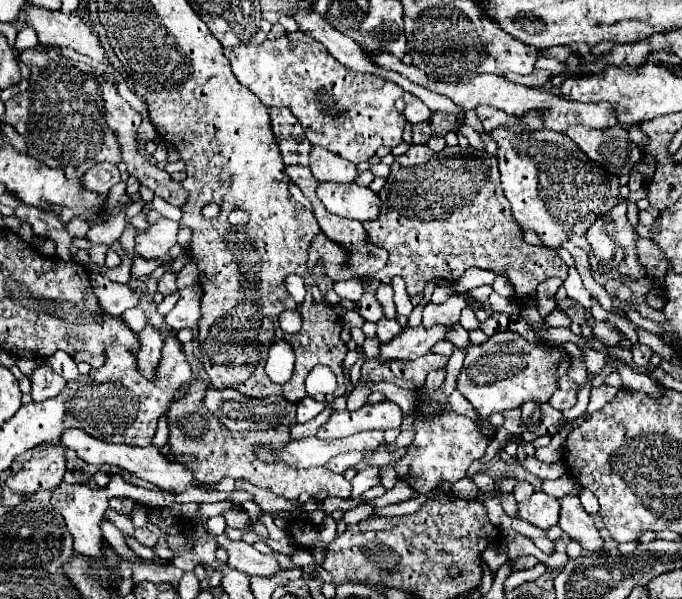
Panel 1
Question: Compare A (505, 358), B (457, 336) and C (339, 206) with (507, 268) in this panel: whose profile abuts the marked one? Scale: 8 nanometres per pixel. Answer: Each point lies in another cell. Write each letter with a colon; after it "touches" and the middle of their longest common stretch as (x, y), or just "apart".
A: apart
B: apart
C: touches (379, 211)

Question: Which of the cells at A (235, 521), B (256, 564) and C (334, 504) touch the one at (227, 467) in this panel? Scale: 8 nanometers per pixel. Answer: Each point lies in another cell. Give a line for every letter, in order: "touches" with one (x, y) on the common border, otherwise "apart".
A: apart
B: apart
C: touches (337, 496)

